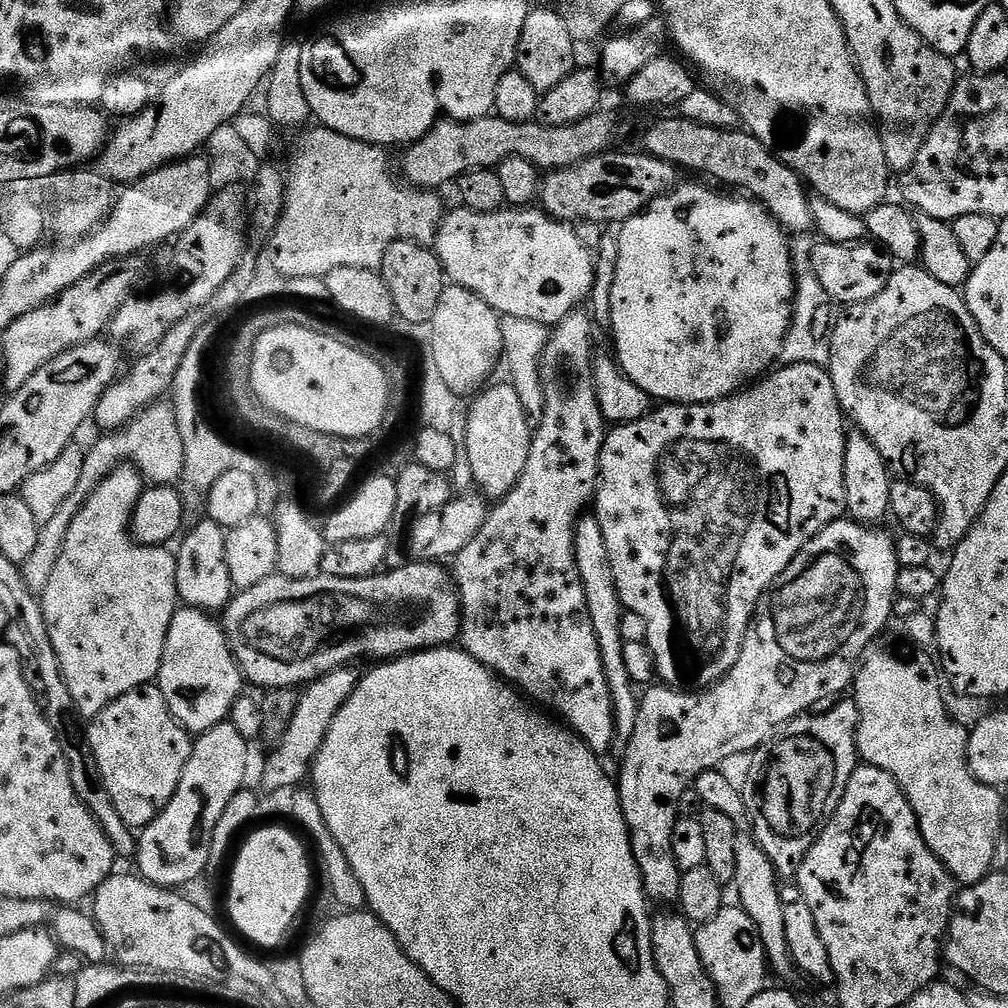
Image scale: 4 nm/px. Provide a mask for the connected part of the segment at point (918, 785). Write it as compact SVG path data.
M888 634L881 635L879 638L872 640L870 646L866 646L866 650L860 653L859 661L856 665L854 679L850 685L851 695L858 706L858 730L856 731L856 751L859 759L865 764L886 770L886 774L890 774L900 784L900 789L906 794L906 798L910 802L910 806L916 815L916 821L920 827L922 838L926 842L926 846L930 846L930 850L935 854L943 864L948 867L952 873L952 879L957 885L967 886L982 882L992 872L991 862L993 861L995 852L995 842L1002 835L1000 828L1000 815L1004 812L1004 804L1000 801L1000 796L995 787L990 784L984 784L973 776L968 768L968 733L967 727L963 728L960 724L952 721L952 716L948 713L948 708L944 705L944 692L940 689L940 680L942 684L942 672L938 667L937 661L928 657L929 653L925 649L917 648L911 642L905 642L903 639L891 640Z

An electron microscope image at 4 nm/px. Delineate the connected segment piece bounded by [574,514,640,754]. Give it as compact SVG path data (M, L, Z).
M585 514L576 523L574 554L576 555L576 565L578 566L578 578L582 578L582 590L586 594L586 610L590 610L590 622L594 626L594 634L598 634L598 650L602 650L602 666L606 674L606 682L610 686L612 713L614 714L614 726L616 727L616 739L612 742L612 752L620 754L627 748L630 738L634 734L634 722L638 722L640 696L638 695L637 685L632 683L630 673L626 670L626 662L622 655L622 650L624 649L622 618L626 609L620 602L618 586L614 582L614 566L610 566L610 553L606 550L606 537L602 535L602 526L598 526L595 515Z

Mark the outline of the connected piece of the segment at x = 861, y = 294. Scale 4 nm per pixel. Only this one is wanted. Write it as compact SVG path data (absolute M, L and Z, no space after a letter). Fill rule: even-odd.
M820 242L812 252L810 271L816 275L818 282L822 282L826 294L830 294L837 305L863 306L886 288L886 282L894 271L894 261L887 252L872 242L855 244Z

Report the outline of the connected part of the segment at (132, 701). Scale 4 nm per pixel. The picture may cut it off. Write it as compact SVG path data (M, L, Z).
M150 683L138 690L130 690L130 694L122 694L122 698L110 702L106 710L91 717L86 735L98 762L98 770L102 770L102 782L106 782L106 790L110 790L110 798L114 798L118 814L122 814L122 822L126 822L133 830L142 830L150 822L154 822L154 818L170 802L170 798L174 798L174 790L178 790L182 770L186 770L186 762L194 743L188 729L172 715L160 687Z

